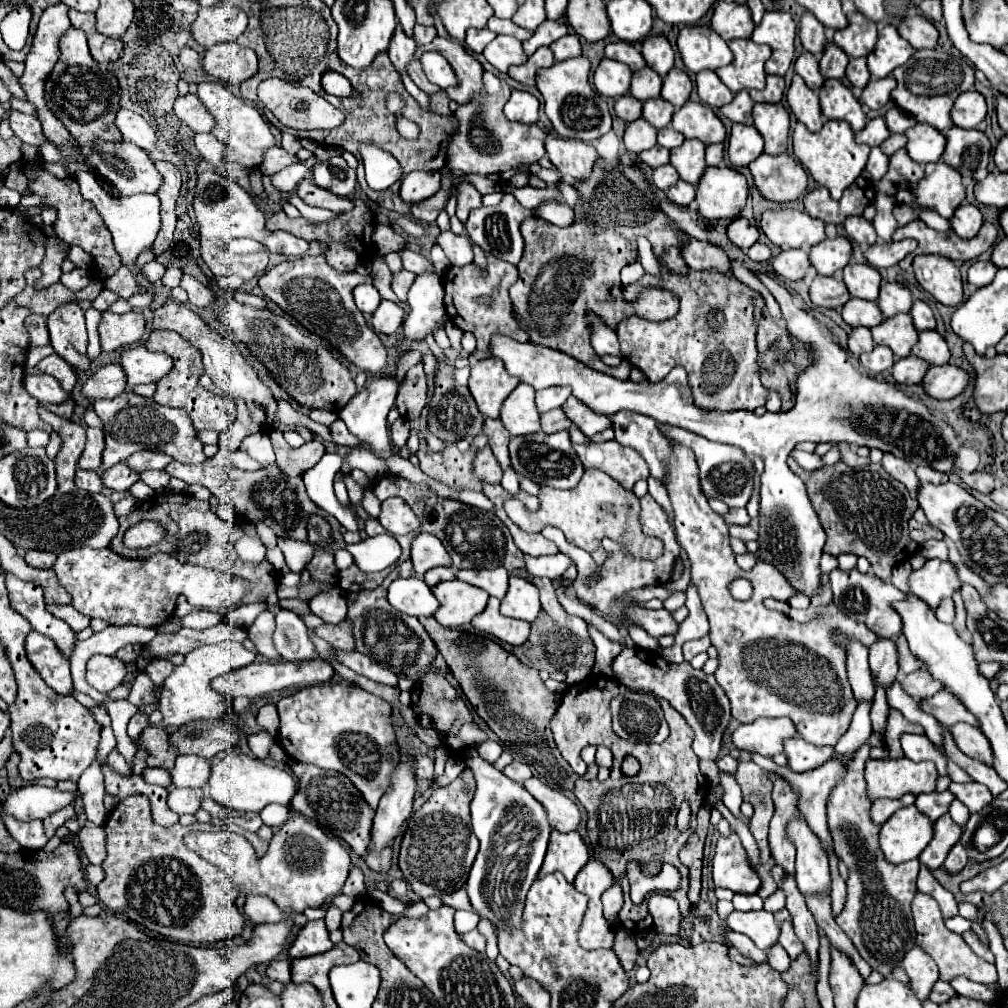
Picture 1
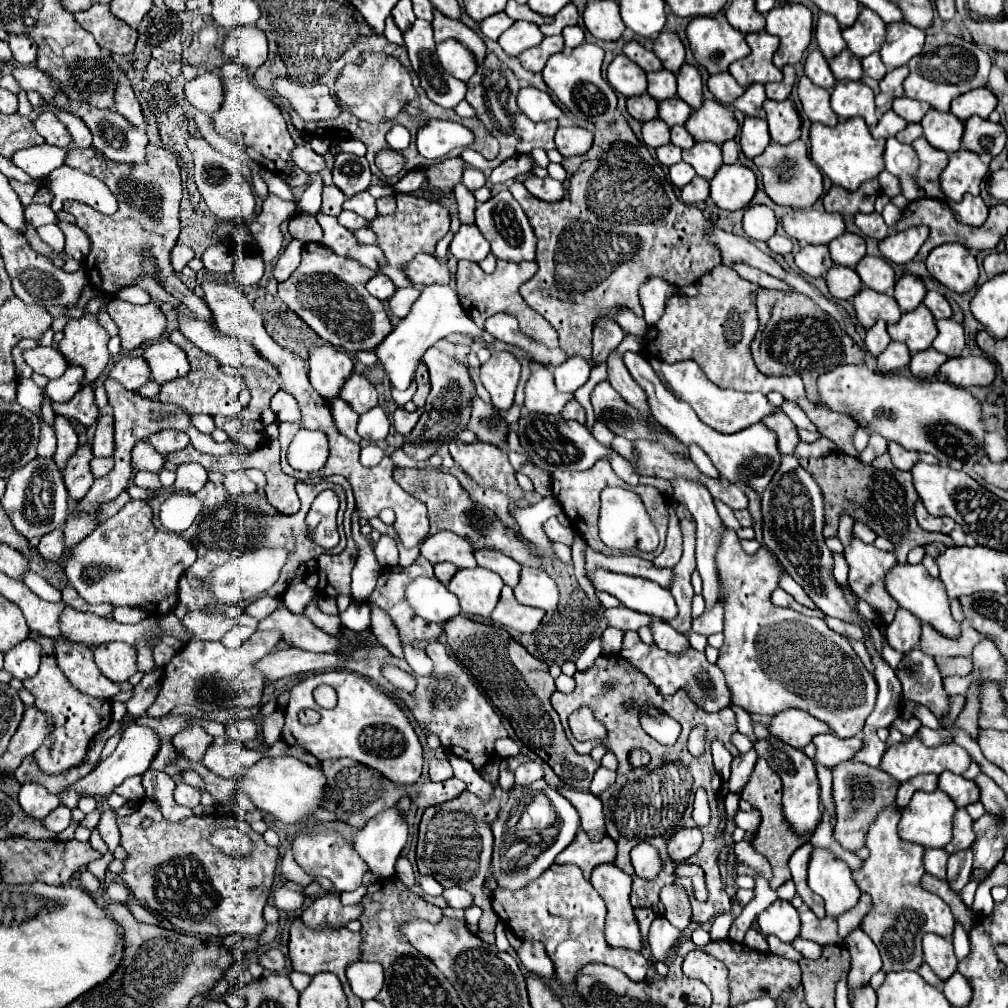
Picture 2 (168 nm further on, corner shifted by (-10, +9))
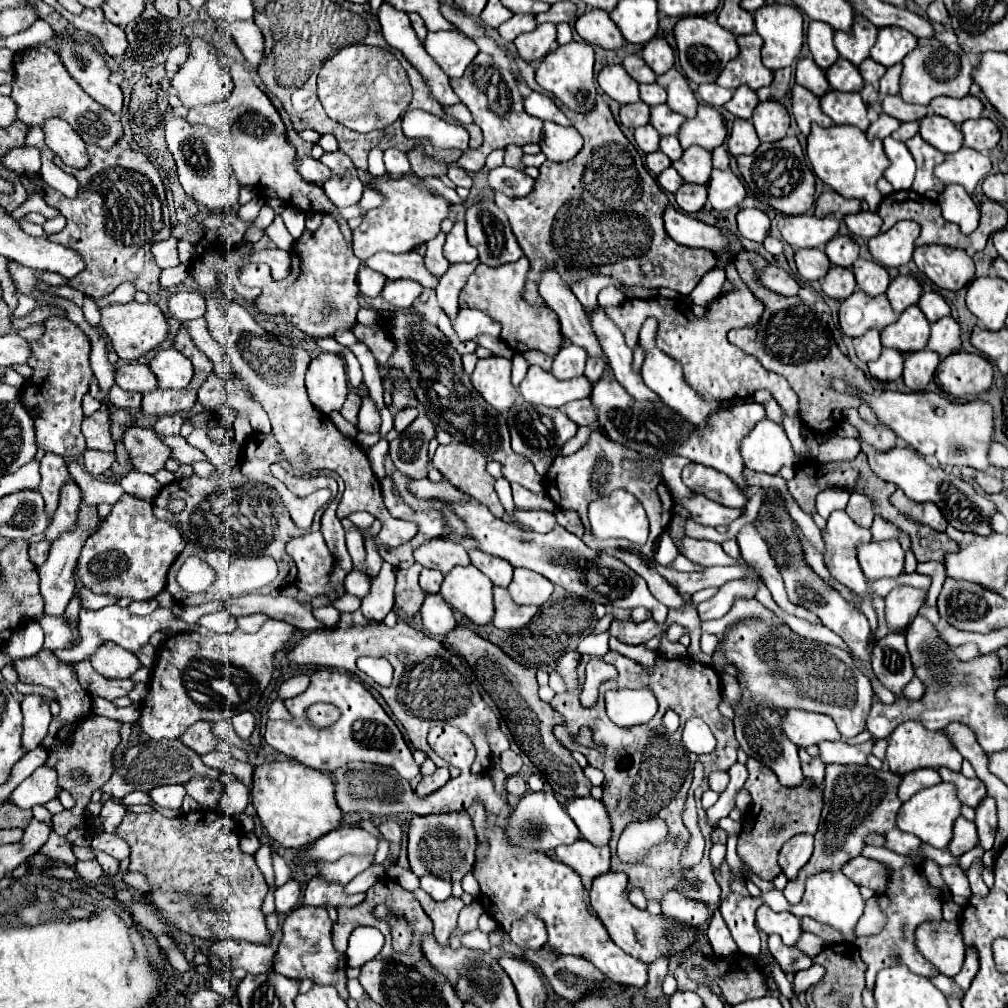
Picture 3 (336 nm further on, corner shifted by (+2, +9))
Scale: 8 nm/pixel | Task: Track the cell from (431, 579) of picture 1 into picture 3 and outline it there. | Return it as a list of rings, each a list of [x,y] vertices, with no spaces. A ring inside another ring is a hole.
[[[424,568],[424,570],[420,572],[420,586],[422,586],[422,590],[428,592],[428,594],[436,594],[436,592],[440,590],[442,580],[444,580],[444,576],[442,576],[442,572],[438,572],[438,570],[428,570],[428,568]]]

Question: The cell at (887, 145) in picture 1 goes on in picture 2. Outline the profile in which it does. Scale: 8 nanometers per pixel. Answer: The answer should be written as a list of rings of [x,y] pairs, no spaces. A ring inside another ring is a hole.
[[[908,124],[902,132],[898,132],[896,134],[896,138],[900,140],[900,142],[904,142],[904,144],[912,144],[916,138],[920,138],[922,136],[922,126],[920,124]]]

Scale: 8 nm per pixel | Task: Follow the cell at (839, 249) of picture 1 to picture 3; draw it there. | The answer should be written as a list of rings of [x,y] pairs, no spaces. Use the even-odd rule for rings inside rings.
[[[836,236],[836,240],[830,240],[826,244],[824,252],[832,264],[850,268],[852,260],[858,258],[858,244],[850,236]]]

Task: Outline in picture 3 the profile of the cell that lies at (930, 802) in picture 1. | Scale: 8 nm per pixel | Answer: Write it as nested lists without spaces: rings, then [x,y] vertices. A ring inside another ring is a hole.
[[[938,768],[938,774],[942,778],[942,782],[950,782],[956,786],[956,796],[962,804],[968,804],[972,808],[978,806],[978,802],[986,796],[986,788],[978,778],[964,778],[960,772],[952,772],[948,768]]]

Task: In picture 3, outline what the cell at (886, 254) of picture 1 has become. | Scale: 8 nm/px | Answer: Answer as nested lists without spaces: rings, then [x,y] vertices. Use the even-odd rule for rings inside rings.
[[[904,220],[894,224],[892,230],[878,234],[874,238],[868,240],[868,248],[870,254],[874,256],[874,260],[882,266],[902,266],[908,264],[912,260],[912,252],[914,252],[914,242],[920,234],[920,226],[914,224],[912,220]]]

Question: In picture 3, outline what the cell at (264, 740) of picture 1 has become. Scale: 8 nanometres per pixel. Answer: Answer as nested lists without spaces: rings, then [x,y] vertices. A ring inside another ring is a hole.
[[[274,700],[272,706],[270,706],[270,710],[268,710],[268,718],[270,720],[292,720],[292,714],[284,708],[282,700]]]

